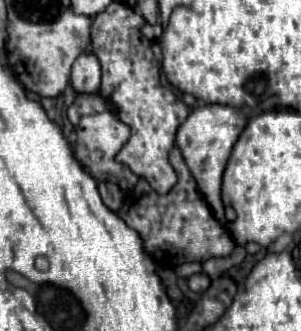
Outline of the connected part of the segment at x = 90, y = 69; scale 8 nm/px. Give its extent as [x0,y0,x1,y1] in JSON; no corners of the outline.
[70,54,100,94]

